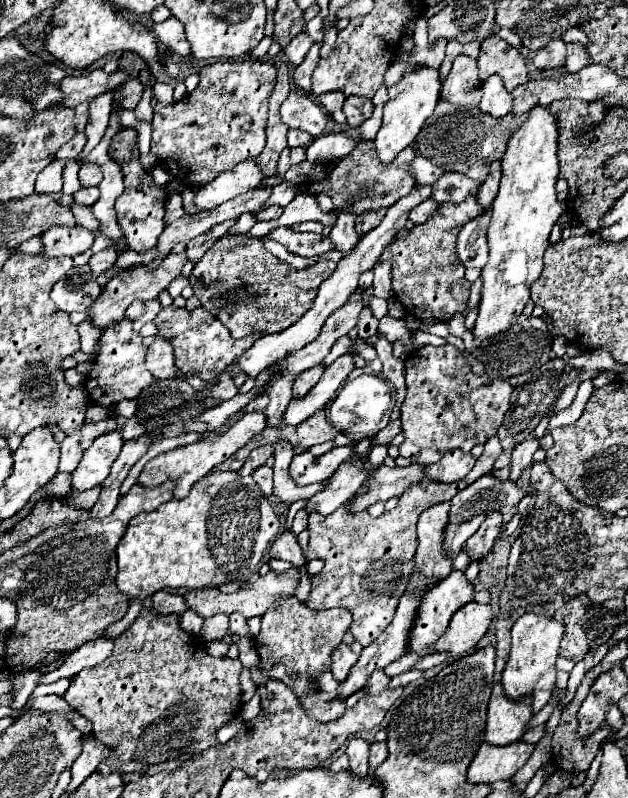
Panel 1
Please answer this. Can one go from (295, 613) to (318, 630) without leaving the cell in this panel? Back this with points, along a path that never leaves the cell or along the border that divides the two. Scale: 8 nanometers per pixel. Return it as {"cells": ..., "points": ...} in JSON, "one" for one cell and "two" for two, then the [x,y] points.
{"cells":"one","points":[[299,619],[315,627]]}

